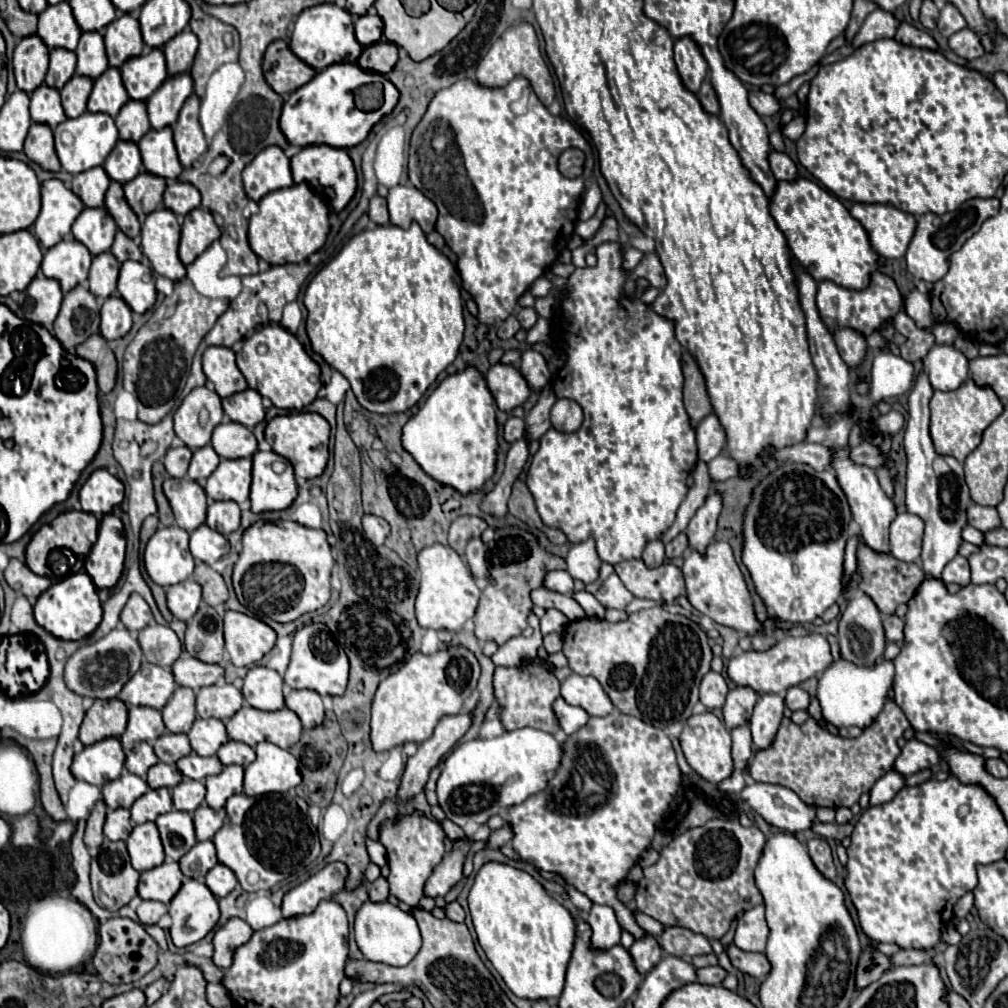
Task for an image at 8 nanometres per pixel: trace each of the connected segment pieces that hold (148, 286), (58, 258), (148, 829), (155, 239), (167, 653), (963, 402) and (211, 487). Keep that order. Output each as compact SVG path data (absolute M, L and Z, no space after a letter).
M133 260L123 262L119 272L117 292L135 314L145 314L155 304L157 298L155 278L151 268Z
M65 238L45 252L41 272L47 278L59 280L63 292L71 292L71 288L87 280L91 260L93 258L83 244L73 238Z
M153 822L139 824L133 828L131 836L127 838L127 850L131 856L131 864L137 872L151 870L151 868L163 864L163 860L165 860L159 830Z
M159 208L151 212L141 226L141 250L151 268L173 282L185 278L185 266L177 256L181 226L171 210Z
M149 624L139 632L139 644L143 648L143 654L149 662L171 668L171 664L181 654L181 642L177 634L169 626L161 624Z
M969 378L957 390L951 392L935 390L929 406L931 406L931 438L935 450L941 456L955 456L961 464L981 444L985 428L993 420L997 420L997 416L1003 412L1003 404L991 390L991 386L979 386L973 382L973 378Z
M251 458L221 460L217 470L207 478L205 492L213 500L233 500L243 504L249 500Z

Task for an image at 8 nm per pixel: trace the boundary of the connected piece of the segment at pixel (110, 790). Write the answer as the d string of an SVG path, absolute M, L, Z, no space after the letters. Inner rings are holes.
M123 770L117 780L107 782L103 788L103 800L109 808L131 808L131 804L143 796L149 786L143 778Z

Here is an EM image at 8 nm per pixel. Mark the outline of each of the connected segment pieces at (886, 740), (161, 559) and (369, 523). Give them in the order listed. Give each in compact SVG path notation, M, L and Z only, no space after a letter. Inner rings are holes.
M887 698L883 712L873 722L875 724L863 728L861 736L843 738L839 734L831 734L813 716L809 716L801 726L789 718L783 718L771 746L757 750L745 772L755 782L779 784L793 790L813 808L851 808L863 792L869 792L871 786L893 768L899 756L897 740L909 728L903 710L891 698Z
M177 524L159 526L147 542L143 562L147 574L159 586L171 586L187 580L195 568L189 552L189 534Z
M363 516L363 530L365 530L365 536L375 544L375 546L381 546L385 542L385 538L389 536L389 524L387 520L379 518L379 516Z

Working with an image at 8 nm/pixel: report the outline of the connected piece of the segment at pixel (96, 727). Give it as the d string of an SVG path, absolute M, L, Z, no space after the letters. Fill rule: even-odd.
M119 698L95 700L81 724L79 740L89 746L103 738L119 738L127 728L127 704Z

